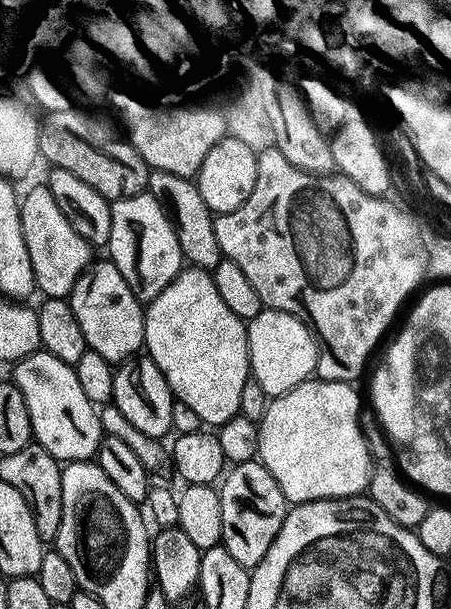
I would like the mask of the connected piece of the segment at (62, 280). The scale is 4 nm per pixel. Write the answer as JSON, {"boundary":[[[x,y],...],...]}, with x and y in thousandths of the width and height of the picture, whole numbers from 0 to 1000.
{"boundary":[[[102,304],[78,305],[60,320],[49,320],[42,335],[42,360],[51,376],[51,392],[60,409],[58,429],[64,450],[78,455],[95,489],[149,489],[171,460],[220,424],[222,406],[197,399],[153,368],[153,361],[126,342]]]}

